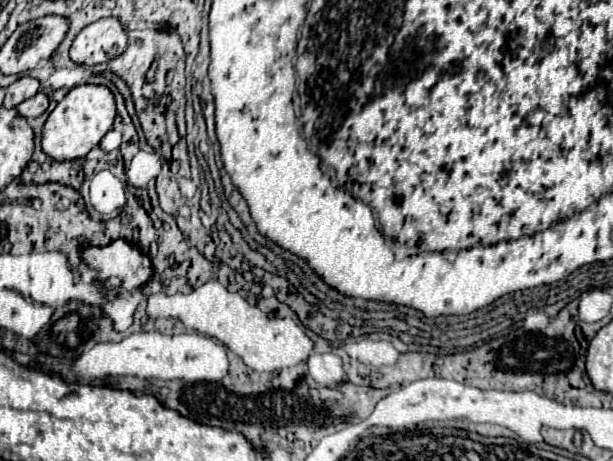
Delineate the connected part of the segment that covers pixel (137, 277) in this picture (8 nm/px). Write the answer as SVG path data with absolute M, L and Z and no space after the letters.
M124 239L110 243L110 247L86 247L82 259L96 271L98 281L120 277L130 291L138 291L138 287L150 279L150 259L146 259L134 243L126 243Z

